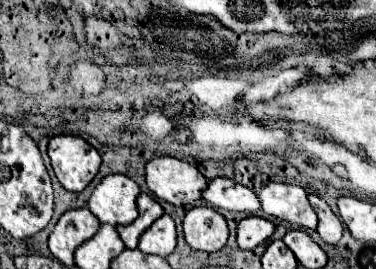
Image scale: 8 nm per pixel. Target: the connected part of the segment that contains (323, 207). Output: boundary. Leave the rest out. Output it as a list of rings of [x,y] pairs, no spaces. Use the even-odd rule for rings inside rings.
[[[309,194],[309,202],[313,206],[313,210],[319,216],[319,224],[317,224],[317,232],[319,236],[327,242],[327,244],[337,244],[341,240],[343,234],[343,224],[341,220],[335,216],[335,212],[329,208],[329,204],[325,200],[321,200],[315,194]]]

